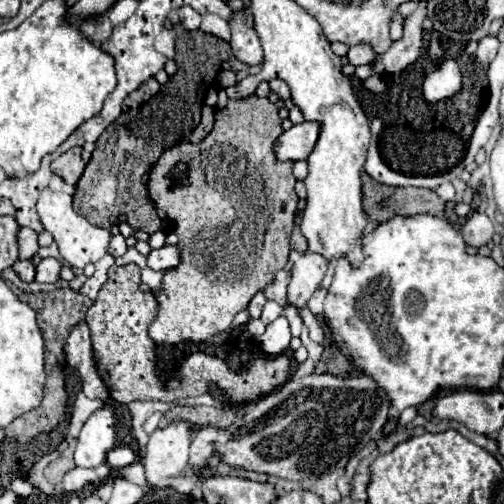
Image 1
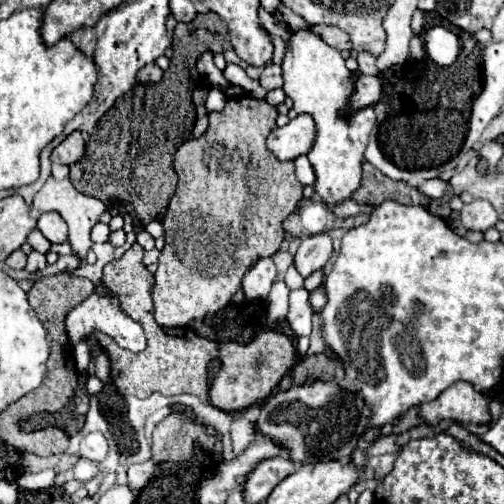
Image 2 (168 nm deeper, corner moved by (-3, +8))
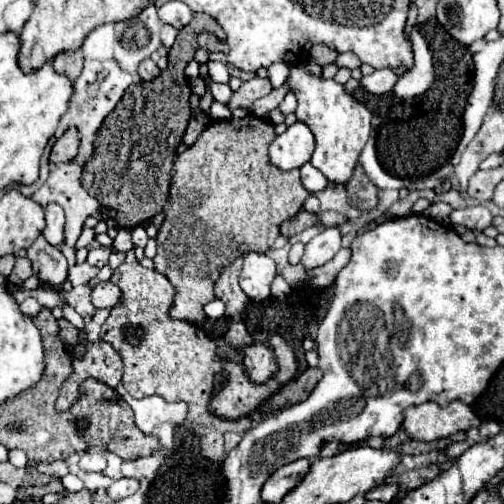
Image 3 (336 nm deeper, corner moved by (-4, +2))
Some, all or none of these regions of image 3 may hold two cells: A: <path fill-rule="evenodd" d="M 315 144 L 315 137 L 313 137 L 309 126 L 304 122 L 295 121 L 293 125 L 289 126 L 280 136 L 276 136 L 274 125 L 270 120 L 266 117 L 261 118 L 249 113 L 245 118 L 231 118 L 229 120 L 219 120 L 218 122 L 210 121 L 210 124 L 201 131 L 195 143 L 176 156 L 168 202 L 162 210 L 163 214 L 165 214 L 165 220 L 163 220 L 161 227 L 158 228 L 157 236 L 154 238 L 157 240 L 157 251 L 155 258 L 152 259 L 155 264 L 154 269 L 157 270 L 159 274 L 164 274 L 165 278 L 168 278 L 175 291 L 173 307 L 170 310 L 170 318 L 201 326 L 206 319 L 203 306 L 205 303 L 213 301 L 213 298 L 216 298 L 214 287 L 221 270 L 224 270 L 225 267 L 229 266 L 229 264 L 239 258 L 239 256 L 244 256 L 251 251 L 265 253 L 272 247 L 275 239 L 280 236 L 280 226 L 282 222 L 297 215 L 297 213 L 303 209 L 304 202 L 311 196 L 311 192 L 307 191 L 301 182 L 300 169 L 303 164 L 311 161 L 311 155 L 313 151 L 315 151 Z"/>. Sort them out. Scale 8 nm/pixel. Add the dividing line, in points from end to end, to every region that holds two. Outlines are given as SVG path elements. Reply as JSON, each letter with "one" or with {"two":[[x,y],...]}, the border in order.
{"A":{"two":[[276,136],[267,149],[270,160],[283,170],[294,167],[299,169]]}}

